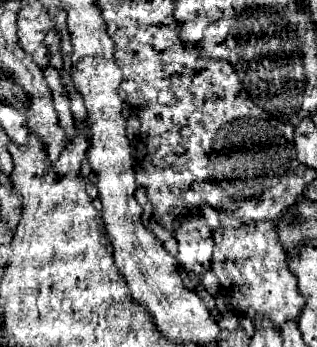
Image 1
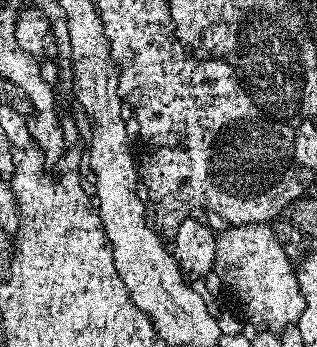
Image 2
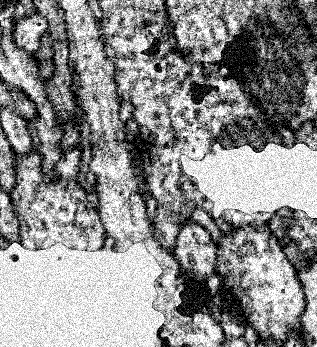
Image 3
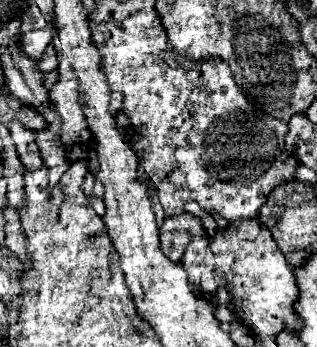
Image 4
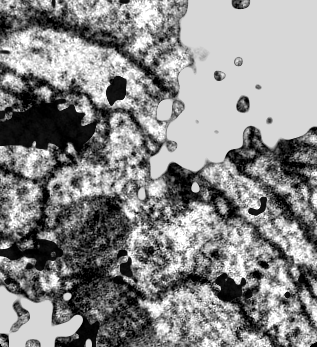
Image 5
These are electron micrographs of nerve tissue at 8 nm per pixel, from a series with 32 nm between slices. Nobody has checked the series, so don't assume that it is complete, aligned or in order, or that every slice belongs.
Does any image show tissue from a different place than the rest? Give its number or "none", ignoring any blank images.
none

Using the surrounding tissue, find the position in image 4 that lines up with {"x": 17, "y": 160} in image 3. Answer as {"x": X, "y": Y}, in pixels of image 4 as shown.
{"x": 25, "y": 170}

